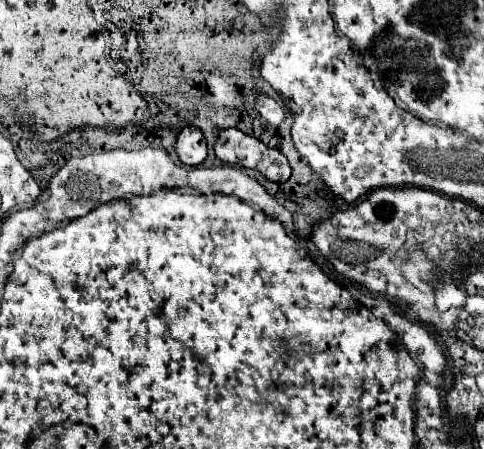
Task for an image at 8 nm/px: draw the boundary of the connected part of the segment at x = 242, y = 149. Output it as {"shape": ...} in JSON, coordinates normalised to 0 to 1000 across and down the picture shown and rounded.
{"shape":[[[492,285],[459,290],[442,321],[442,339],[459,361],[533,379],[562,405],[591,405],[599,396],[599,365],[583,339],[554,330],[533,307]]]}

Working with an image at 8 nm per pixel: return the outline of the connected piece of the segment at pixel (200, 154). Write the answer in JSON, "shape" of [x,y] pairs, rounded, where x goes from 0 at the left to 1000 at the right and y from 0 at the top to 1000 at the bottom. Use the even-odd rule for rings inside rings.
{"shape":[[[380,285],[364,312],[364,343],[376,365],[409,370],[426,352],[426,312],[413,290]]]}

